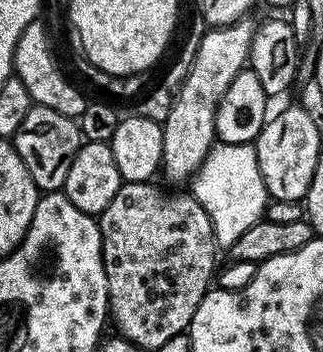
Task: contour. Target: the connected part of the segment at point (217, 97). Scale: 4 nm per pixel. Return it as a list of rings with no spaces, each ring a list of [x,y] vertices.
[[[246,17],[239,19],[239,21],[234,22],[233,24],[229,24],[228,26],[213,26],[206,31],[208,33],[207,35],[202,35],[202,37],[199,38],[199,47],[197,48],[197,52],[195,53],[195,59],[192,60],[189,72],[187,73],[185,80],[181,84],[177,100],[173,104],[173,108],[169,112],[169,116],[163,123],[161,123],[163,127],[163,165],[161,167],[161,170],[164,175],[167,173],[168,176],[171,177],[175,182],[184,181],[183,183],[186,183],[188,179],[190,179],[192,175],[194,175],[195,171],[199,169],[199,165],[201,165],[205,160],[205,156],[208,152],[210,152],[212,146],[216,145],[217,135],[215,133],[215,121],[217,120],[217,108],[221,104],[221,96],[225,96],[225,92],[229,88],[229,84],[233,84],[233,76],[237,76],[238,74],[240,74],[240,72],[243,71],[243,69],[245,69],[251,57],[251,45],[253,44],[253,36],[255,35],[256,27],[256,23],[254,21],[251,21],[252,19],[250,17]]]

